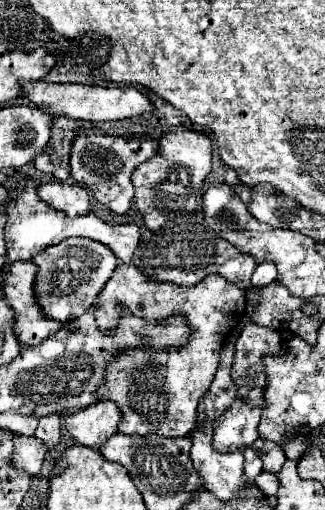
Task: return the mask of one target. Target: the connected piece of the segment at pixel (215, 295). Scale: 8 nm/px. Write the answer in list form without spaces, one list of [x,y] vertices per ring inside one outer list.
[[[121,264],[97,296],[97,306],[97,328],[103,328],[105,334],[111,334],[111,330],[119,326],[121,308],[153,324],[161,324],[173,314],[187,318],[191,334],[185,344],[169,350],[139,344],[127,348],[127,352],[119,352],[119,356],[107,364],[105,380],[95,390],[95,396],[97,400],[111,400],[121,408],[119,432],[123,434],[189,436],[197,424],[197,404],[207,394],[219,368],[223,340],[227,340],[231,330],[235,330],[245,316],[245,290],[229,284],[219,274],[209,274],[191,288],[147,284],[133,264]]]

